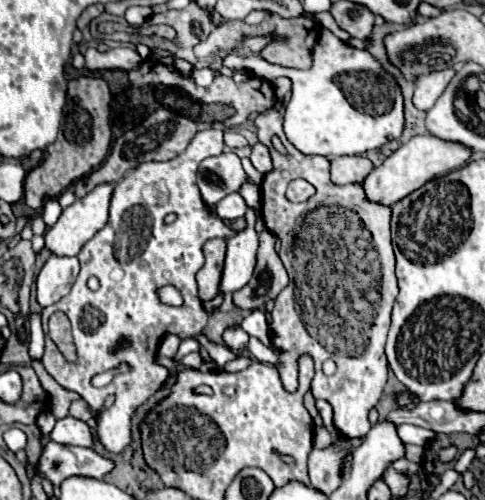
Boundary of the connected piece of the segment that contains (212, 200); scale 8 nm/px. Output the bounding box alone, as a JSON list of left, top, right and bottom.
[198,152,246,206]

